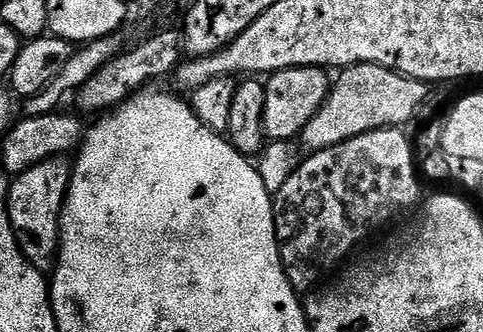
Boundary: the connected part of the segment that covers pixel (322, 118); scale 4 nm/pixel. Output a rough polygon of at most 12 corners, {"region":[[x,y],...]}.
{"region":[[374,63],[332,80],[306,152],[404,128],[430,84]]}

